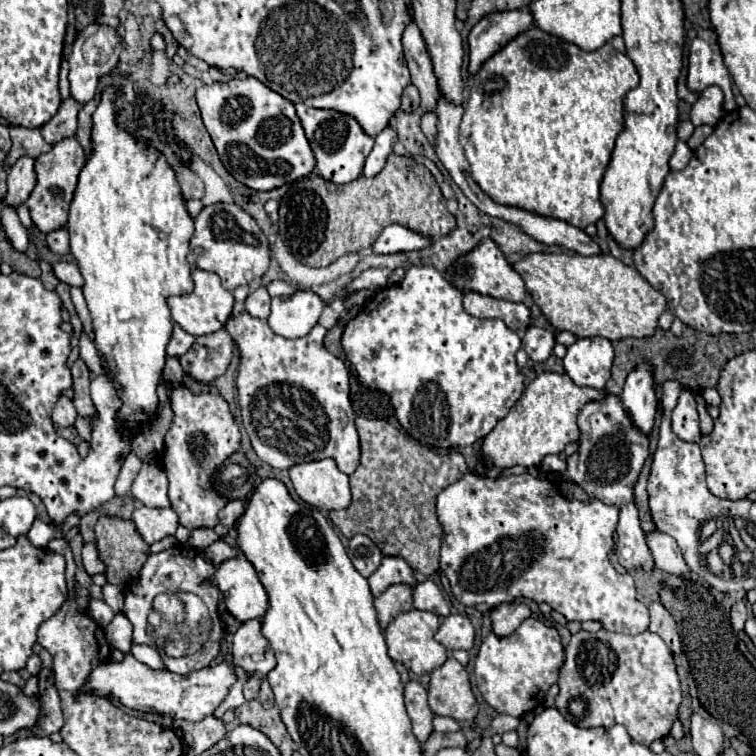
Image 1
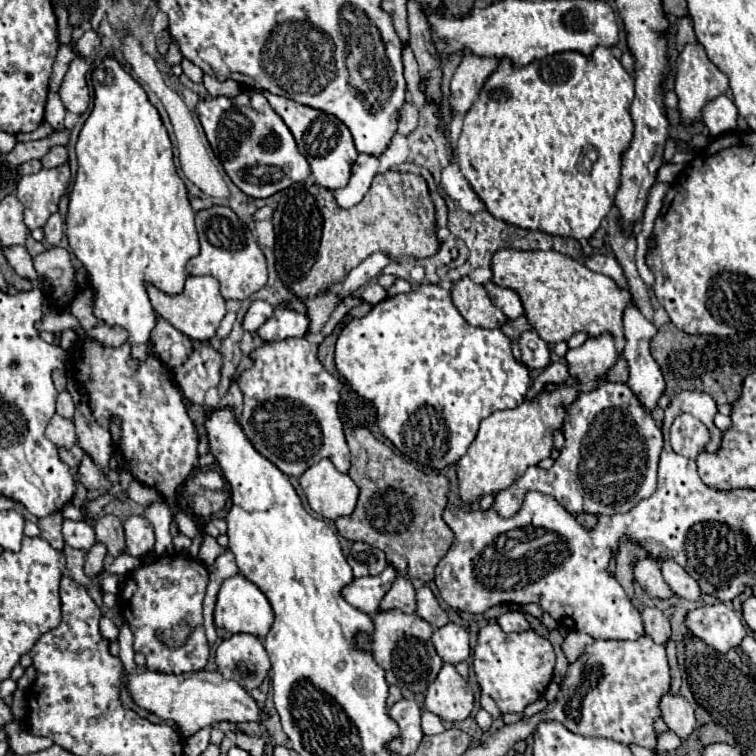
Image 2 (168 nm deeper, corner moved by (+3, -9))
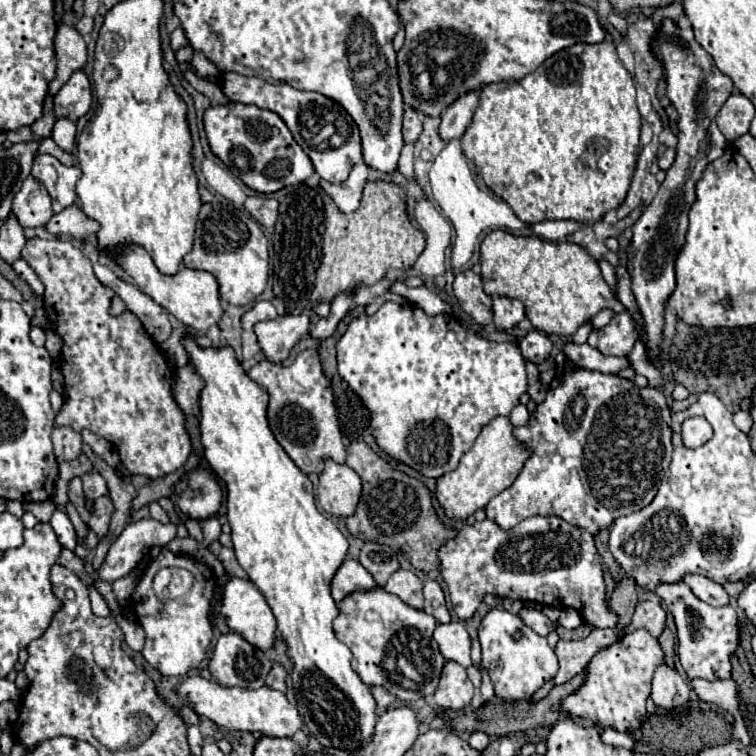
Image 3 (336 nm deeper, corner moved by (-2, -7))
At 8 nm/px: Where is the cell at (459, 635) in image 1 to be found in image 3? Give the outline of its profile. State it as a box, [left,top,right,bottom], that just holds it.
[433,623,471,667]

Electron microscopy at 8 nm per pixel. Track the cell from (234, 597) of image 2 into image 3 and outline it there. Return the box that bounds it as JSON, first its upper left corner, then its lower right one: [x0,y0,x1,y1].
[221,577,275,649]

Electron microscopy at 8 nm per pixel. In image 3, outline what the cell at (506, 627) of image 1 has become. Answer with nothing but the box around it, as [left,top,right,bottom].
[517,609,555,635]

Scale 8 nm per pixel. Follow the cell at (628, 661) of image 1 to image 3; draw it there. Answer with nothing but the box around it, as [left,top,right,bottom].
[559,629,665,733]

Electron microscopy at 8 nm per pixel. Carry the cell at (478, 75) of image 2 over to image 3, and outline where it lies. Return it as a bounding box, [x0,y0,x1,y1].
[439,89,479,141]

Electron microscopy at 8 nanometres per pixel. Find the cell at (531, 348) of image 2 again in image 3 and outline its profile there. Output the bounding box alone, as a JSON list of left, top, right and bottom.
[519,331,551,363]

